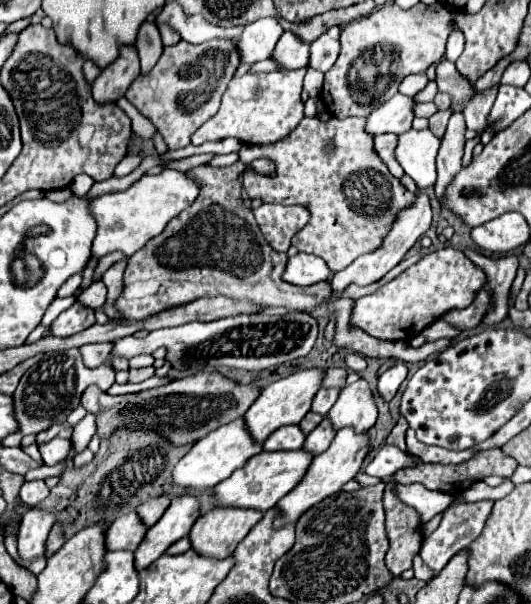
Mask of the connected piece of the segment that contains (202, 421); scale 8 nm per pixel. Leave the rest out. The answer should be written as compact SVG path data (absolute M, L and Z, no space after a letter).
M200 371L176 379L164 387L128 395L108 395L98 387L88 387L82 395L82 407L96 417L96 435L100 439L106 439L120 429L154 431L168 439L174 447L180 447L196 443L220 425L226 425L236 417L242 417L248 411L248 407L258 399L258 395L260 389L254 383L244 385L224 377L218 371Z

